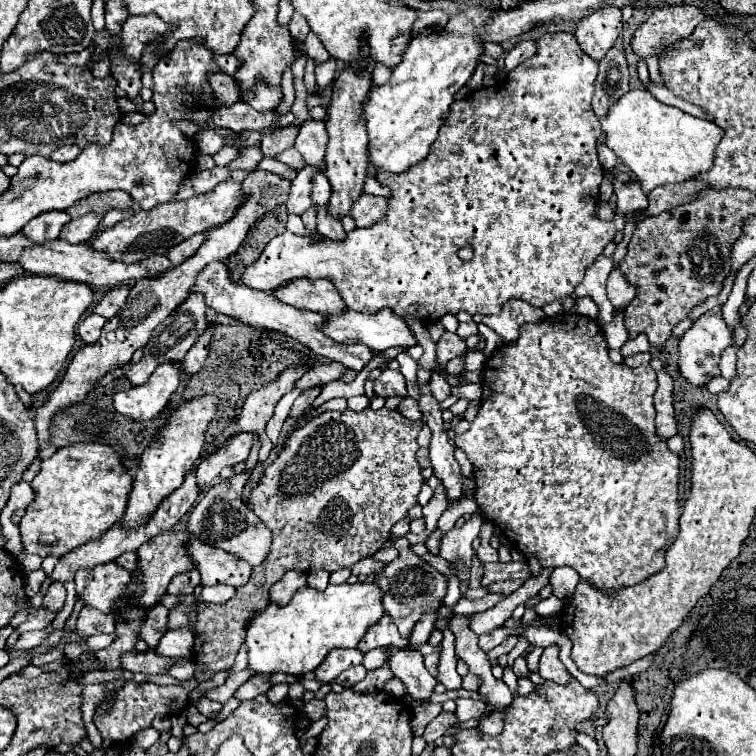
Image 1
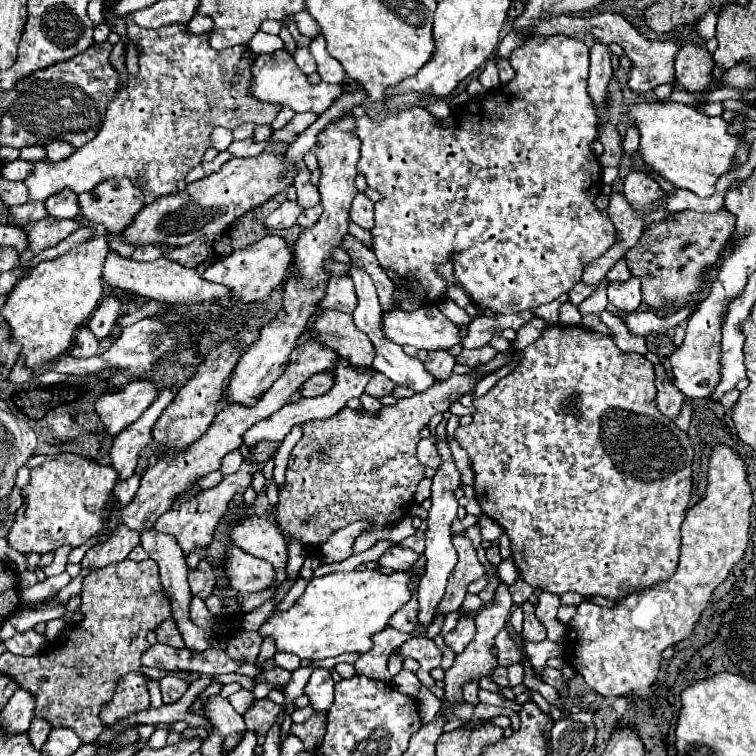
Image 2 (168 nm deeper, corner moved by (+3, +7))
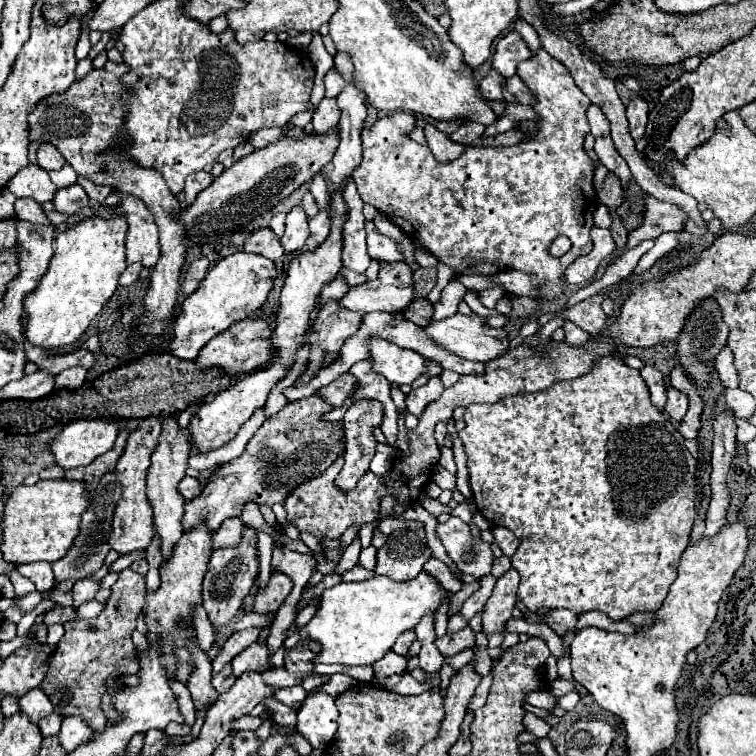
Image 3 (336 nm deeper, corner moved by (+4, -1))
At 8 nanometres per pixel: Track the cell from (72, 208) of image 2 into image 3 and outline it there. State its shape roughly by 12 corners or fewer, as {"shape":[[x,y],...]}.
{"shape":[[76,182],[54,196],[58,212],[78,214],[90,202]]}

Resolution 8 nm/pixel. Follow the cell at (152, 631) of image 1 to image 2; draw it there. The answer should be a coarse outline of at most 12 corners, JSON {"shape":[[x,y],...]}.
{"shape":[[169,616],[157,630],[157,642],[183,648],[177,624]]}

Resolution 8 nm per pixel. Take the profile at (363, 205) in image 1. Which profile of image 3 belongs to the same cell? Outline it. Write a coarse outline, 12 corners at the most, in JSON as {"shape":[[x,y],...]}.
{"shape":[[366,222],[368,254],[378,262],[406,262],[396,240]]}

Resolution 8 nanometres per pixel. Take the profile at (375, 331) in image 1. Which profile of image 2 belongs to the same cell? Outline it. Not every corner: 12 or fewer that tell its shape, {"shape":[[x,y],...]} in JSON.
{"shape":[[435,304],[383,312],[381,330],[399,346],[459,344],[459,326]]}

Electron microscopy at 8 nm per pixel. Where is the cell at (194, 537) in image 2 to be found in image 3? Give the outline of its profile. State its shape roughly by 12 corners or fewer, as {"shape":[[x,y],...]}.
{"shape":[[318,394],[266,418],[184,506],[212,532],[284,504],[344,452]]}

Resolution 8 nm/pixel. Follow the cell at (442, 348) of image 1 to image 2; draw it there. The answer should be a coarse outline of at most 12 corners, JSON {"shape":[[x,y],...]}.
{"shape":[[433,350],[423,364],[437,380],[447,380],[455,358]]}

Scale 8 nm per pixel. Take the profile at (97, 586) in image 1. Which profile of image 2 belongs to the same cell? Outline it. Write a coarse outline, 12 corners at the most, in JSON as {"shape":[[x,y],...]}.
{"shape":[[119,526],[105,544],[81,560],[95,570],[119,564],[137,544],[139,534]]}

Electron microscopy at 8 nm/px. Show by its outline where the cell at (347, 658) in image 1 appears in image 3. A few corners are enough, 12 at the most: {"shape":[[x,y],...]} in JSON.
{"shape":[[312,692],[298,710],[298,734],[326,748],[336,734],[338,708]]}

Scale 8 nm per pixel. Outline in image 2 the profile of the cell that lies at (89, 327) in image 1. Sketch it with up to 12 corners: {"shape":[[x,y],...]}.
{"shape":[[89,326],[77,328],[71,354],[95,356],[99,340]]}

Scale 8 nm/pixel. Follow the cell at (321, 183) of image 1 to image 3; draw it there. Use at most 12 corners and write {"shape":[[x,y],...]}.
{"shape":[[302,206],[286,216],[286,232],[280,238],[284,254],[304,246],[308,218]]}

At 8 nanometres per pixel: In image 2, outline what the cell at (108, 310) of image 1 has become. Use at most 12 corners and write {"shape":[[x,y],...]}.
{"shape":[[105,296],[87,326],[103,340],[121,314],[117,296]]}

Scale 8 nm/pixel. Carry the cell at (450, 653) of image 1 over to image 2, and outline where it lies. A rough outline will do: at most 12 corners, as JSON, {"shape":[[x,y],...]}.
{"shape":[[424,685],[417,702],[422,726],[434,720],[442,702]]}

